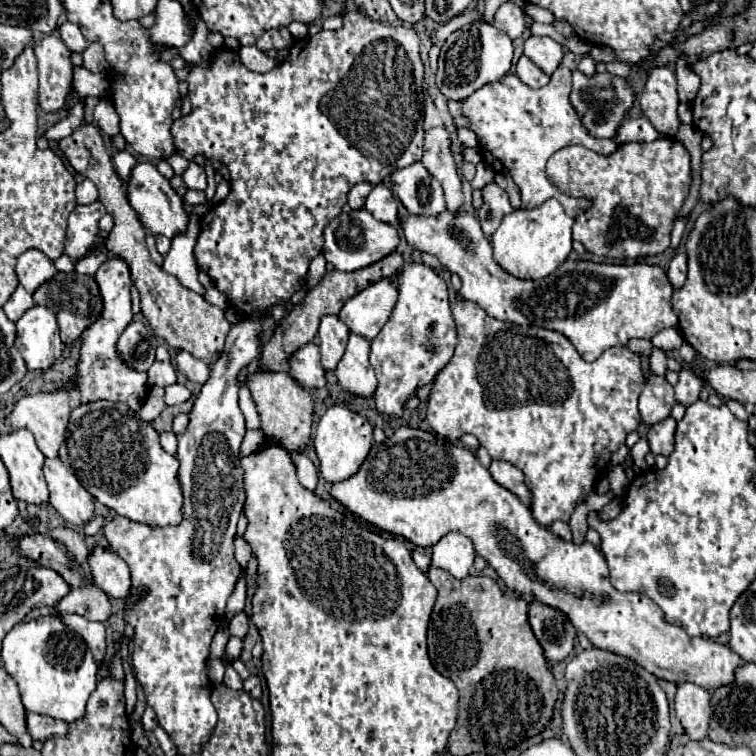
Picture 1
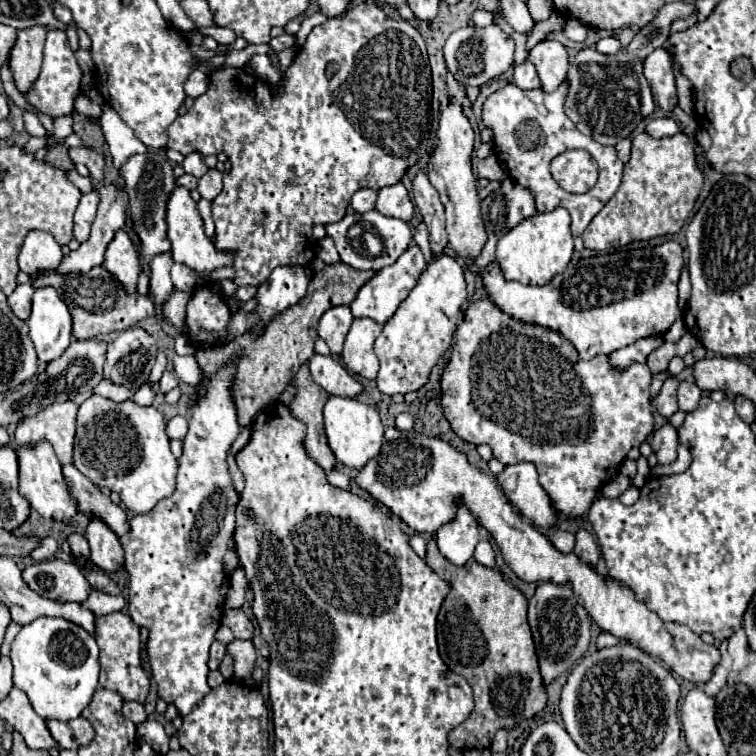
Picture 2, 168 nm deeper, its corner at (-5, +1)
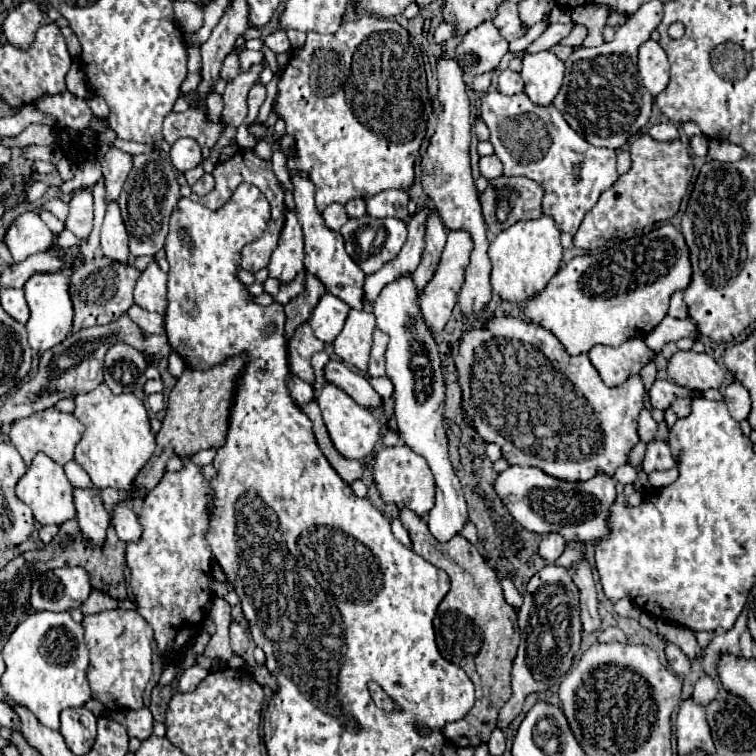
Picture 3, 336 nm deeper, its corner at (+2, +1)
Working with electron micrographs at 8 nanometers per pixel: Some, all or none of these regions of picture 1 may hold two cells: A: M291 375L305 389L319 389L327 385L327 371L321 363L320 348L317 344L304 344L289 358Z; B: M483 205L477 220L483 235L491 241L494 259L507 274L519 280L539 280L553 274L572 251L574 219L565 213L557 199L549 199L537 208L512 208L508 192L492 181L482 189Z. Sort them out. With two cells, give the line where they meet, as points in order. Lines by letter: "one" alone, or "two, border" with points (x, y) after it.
A: one
B: two, border (513, 208), (500, 221), (490, 239)

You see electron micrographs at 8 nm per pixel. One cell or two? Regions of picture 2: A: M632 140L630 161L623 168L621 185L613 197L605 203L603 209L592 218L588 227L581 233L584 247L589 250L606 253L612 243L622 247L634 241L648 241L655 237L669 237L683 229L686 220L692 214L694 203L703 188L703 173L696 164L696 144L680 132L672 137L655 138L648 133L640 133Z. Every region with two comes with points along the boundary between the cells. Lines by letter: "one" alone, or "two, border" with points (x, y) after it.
A: one

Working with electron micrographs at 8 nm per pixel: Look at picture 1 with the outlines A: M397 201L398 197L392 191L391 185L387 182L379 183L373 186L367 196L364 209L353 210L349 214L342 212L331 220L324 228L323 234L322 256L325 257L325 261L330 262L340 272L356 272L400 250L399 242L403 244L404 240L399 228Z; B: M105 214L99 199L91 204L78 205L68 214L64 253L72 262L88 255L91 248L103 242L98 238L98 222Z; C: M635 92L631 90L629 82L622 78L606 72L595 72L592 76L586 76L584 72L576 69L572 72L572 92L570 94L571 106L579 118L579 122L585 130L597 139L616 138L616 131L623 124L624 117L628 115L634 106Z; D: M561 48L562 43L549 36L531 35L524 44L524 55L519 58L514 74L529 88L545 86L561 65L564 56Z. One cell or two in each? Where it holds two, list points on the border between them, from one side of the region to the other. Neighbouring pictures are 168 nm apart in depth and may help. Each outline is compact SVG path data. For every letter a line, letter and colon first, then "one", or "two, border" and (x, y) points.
A: two, border (364, 209), (376, 219), (398, 226)
B: one
C: one
D: two, border (524, 55), (537, 66), (549, 77)

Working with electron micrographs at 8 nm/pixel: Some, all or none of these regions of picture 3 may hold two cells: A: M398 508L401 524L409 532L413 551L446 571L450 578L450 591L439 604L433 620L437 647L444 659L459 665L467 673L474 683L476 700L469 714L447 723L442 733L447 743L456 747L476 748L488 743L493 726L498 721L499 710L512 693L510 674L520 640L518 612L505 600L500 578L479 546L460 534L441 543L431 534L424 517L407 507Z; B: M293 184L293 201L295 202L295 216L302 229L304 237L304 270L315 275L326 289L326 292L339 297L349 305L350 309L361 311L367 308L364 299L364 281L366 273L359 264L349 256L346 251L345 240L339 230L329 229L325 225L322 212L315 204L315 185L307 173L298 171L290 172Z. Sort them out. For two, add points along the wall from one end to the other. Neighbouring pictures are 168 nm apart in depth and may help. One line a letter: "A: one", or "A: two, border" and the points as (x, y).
A: one
B: one

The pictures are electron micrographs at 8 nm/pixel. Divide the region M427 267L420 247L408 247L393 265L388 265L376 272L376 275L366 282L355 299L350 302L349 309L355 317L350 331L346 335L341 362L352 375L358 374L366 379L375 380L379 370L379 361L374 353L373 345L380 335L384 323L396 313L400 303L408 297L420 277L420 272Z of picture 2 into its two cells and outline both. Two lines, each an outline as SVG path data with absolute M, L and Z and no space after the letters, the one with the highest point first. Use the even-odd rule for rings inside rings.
M416 244L414 247L408 247L393 265L388 265L376 272L376 275L366 282L355 299L350 302L349 309L356 319L372 319L372 322L383 325L396 313L400 303L408 297L410 291L414 289L416 282L420 277L420 272L427 267L420 247Z
M354 319L346 335L341 362L352 375L358 374L366 379L375 380L379 361L373 345L382 331L383 325L372 319Z

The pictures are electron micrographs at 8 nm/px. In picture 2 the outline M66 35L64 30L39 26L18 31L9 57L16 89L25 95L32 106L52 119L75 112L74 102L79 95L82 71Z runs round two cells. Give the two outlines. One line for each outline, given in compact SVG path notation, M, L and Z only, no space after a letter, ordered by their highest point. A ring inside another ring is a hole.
M37 26L18 31L16 44L10 52L9 67L21 94L30 92L40 76L47 30Z
M49 28L47 30L40 76L38 76L32 90L25 93L25 99L32 106L40 110L41 113L49 115L52 119L75 112L74 102L76 96L79 95L82 71L76 62L74 51L70 49L66 35L66 31L61 31L61 29Z

